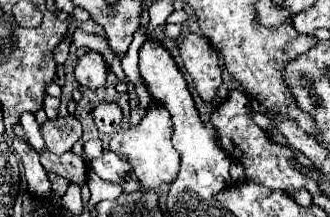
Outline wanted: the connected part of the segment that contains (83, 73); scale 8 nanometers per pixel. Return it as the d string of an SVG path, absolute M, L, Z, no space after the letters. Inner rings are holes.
M88 52L84 54L76 66L74 66L74 80L82 88L100 88L106 82L106 68L104 68L104 58L98 52Z

